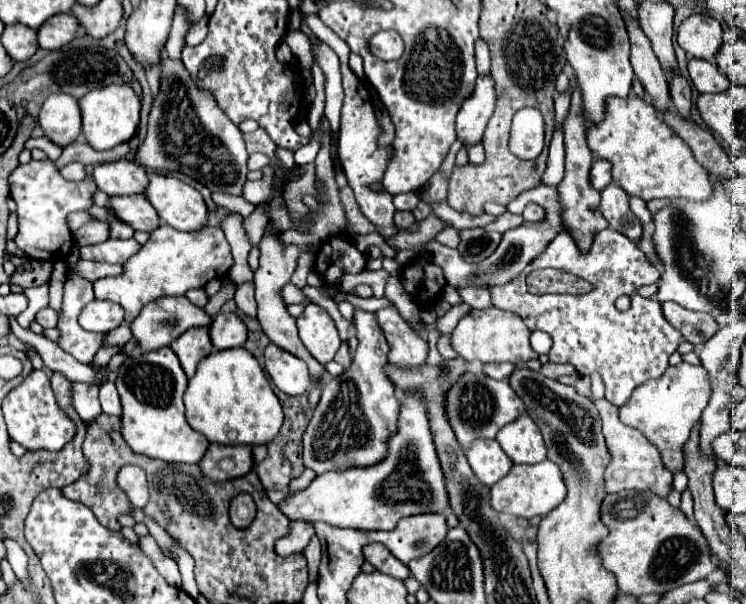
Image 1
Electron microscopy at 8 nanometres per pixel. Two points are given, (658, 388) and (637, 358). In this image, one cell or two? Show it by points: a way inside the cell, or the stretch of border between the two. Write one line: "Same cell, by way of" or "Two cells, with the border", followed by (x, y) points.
Two cells, with the border (619, 408), (628, 401), (638, 385), (642, 385), (642, 383), (650, 379), (661, 377), (669, 366)

